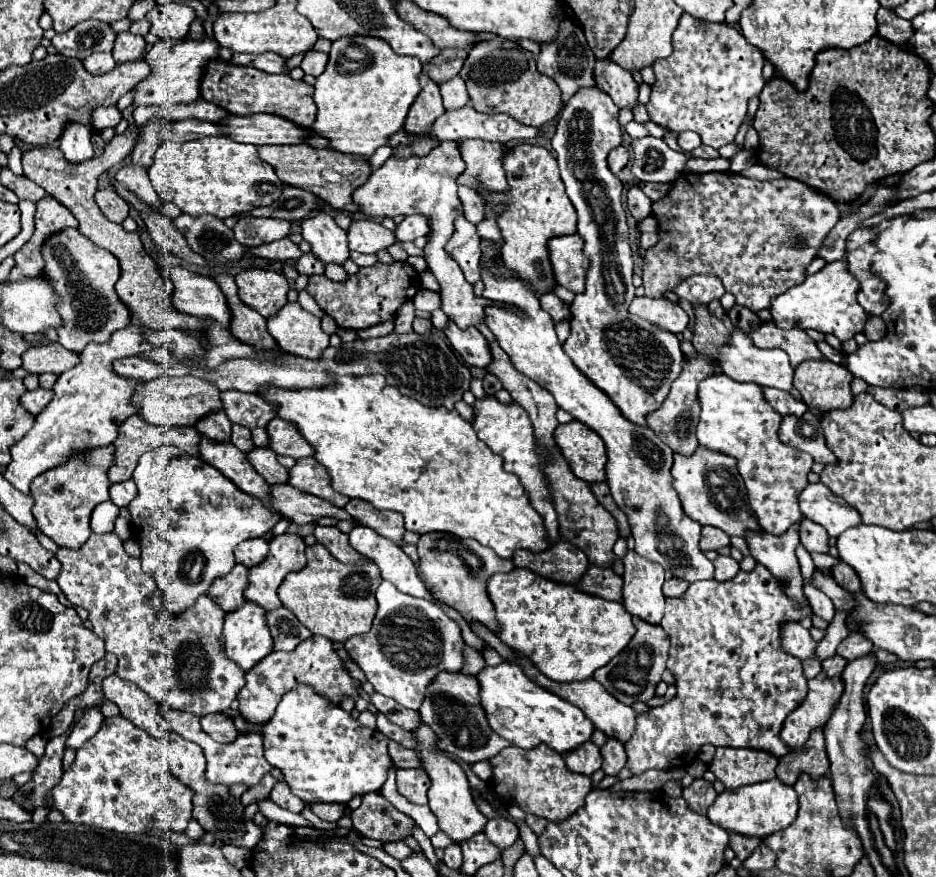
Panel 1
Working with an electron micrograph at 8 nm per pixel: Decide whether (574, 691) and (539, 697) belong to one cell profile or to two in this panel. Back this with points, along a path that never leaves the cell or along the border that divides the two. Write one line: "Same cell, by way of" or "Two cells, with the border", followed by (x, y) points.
Two cells, with the border (517, 660), (522, 666), (524, 673), (535, 684), (580, 708), (583, 714), (593, 722), (595, 729)

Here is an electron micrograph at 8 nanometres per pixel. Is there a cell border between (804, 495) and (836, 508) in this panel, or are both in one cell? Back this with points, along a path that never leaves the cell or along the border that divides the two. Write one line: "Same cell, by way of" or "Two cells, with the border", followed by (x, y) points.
Same cell, by way of (821, 498), (827, 515), (834, 510)

